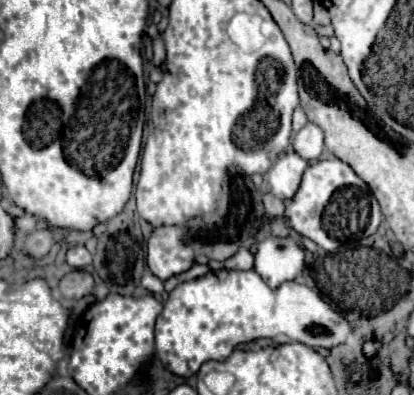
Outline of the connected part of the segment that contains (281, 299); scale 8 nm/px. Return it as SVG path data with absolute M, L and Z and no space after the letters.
M217 270L201 278L181 282L169 294L169 300L163 306L163 312L155 324L155 354L163 366L183 378L197 374L199 366L207 360L225 360L237 344L251 342L255 338L287 338L291 342L305 342L313 348L335 348L345 344L351 334L351 324L347 318L325 302L315 290L297 284L285 282L277 290L271 290L255 270L237 272L237 270Z

